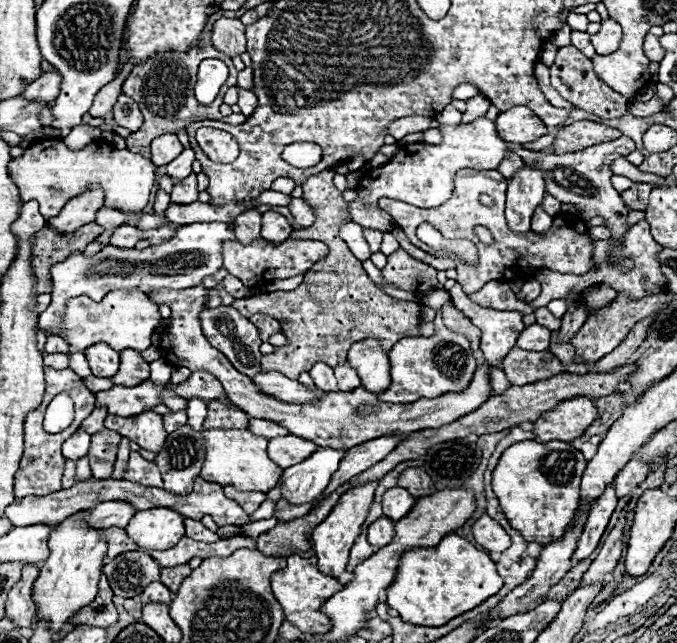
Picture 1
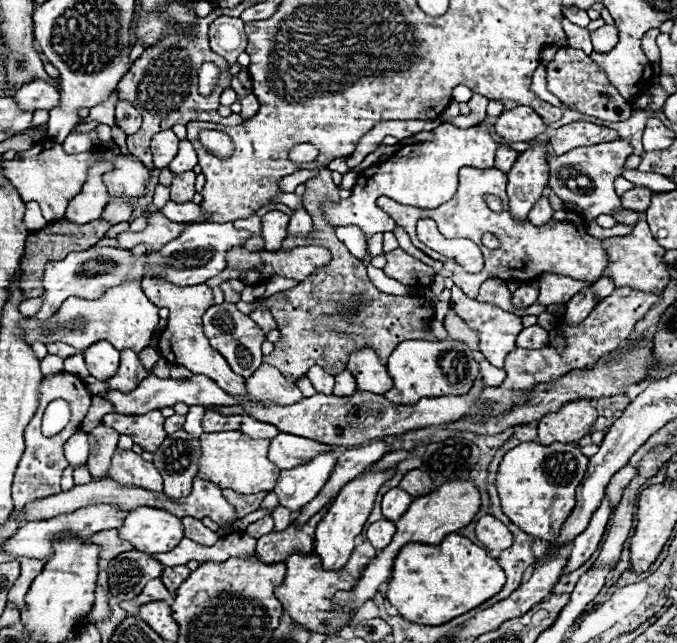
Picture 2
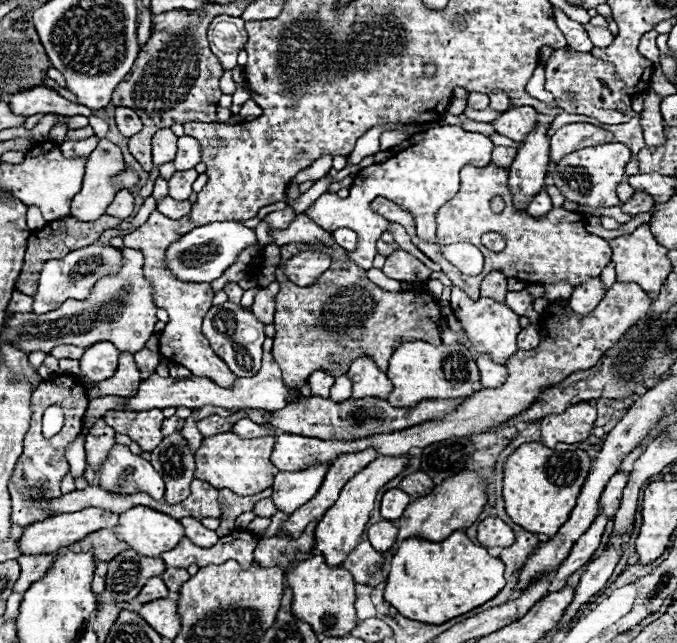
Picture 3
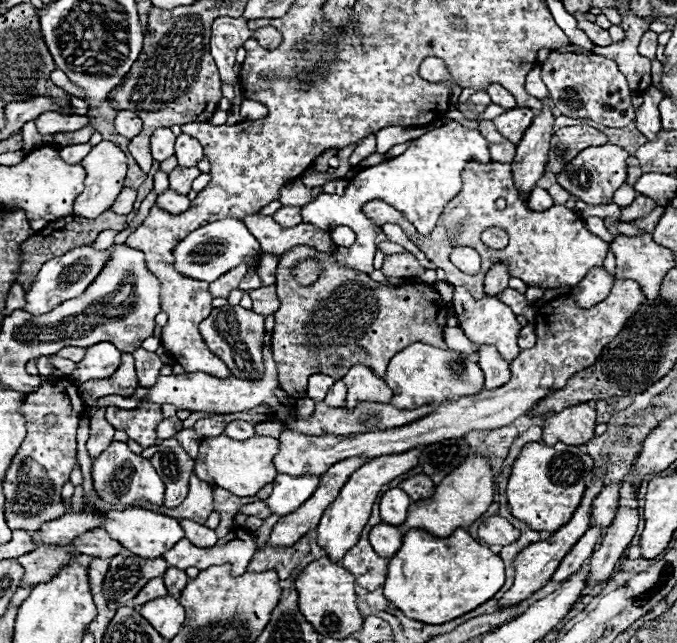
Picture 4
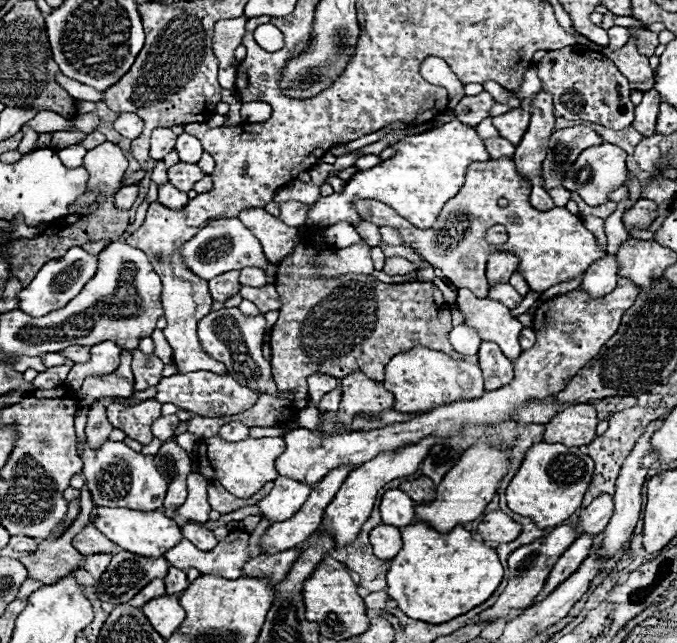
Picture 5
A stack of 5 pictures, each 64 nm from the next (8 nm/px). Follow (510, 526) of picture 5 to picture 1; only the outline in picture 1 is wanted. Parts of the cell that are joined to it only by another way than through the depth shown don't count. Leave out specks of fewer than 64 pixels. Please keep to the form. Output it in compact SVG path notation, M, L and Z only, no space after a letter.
M484 514L482 518L478 518L474 522L472 532L474 532L476 542L482 544L484 548L488 548L490 552L502 552L512 544L506 530L494 518L490 518L488 514Z

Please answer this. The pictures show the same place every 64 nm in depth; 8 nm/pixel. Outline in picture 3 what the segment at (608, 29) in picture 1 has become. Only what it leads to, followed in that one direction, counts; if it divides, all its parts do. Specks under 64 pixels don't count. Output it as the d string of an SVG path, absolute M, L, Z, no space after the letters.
M586 24L584 28L586 28L586 32L588 32L590 40L594 42L594 46L598 46L598 48L606 48L606 46L610 46L610 44L612 44L612 33L609 30L606 30L606 28L592 26L592 24Z

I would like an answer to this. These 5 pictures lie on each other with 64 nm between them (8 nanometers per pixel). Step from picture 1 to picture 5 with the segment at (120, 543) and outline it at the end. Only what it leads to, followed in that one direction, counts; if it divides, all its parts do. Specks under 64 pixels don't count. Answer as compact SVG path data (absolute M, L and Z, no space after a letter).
M86 524L82 528L82 532L78 532L72 540L72 546L76 550L80 550L80 554L94 554L94 552L114 552L118 550L118 546L114 546L114 542L110 542L102 532L98 532L94 526Z

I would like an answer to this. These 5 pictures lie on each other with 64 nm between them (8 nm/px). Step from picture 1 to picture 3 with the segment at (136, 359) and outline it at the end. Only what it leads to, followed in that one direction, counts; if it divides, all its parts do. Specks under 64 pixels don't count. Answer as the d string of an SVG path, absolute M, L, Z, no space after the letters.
M122 352L120 368L116 370L116 374L112 378L86 386L86 396L88 396L88 400L98 398L98 396L108 396L108 394L130 398L136 394L138 384L140 384L140 372L134 364L134 356L130 352Z

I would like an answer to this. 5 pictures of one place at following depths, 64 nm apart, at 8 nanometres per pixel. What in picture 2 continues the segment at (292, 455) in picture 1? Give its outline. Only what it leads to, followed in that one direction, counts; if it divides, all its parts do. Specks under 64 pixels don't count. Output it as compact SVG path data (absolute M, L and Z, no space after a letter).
M278 434L270 444L270 462L274 462L280 470L302 466L324 452L336 452L336 446L322 444L310 438L294 436L294 434Z

